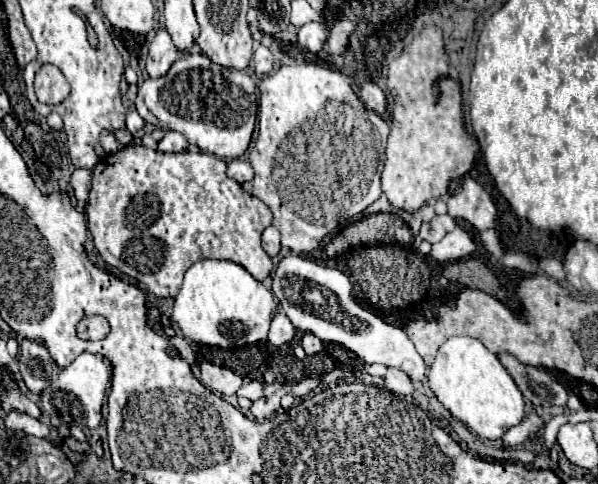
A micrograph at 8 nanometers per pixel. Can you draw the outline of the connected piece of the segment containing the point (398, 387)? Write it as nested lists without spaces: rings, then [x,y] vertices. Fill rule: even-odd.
[[[388,367],[388,369],[386,369],[384,381],[386,381],[386,389],[392,391],[394,395],[410,395],[412,389],[414,389],[410,377],[408,377],[404,371],[394,369],[394,367]]]

